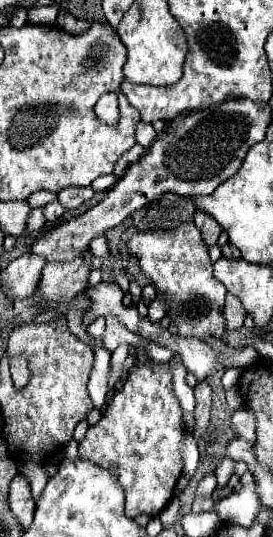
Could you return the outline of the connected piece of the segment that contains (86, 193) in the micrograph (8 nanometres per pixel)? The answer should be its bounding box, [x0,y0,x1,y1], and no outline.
[58,187,94,209]

